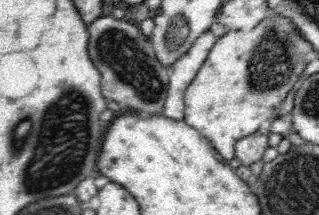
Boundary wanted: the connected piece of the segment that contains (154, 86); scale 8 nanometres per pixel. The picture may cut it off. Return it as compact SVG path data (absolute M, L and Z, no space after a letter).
M101 16L87 26L88 52L95 67L102 74L102 94L122 108L152 110L161 114L168 98L170 70L157 61L150 38L144 36L139 25L112 16Z

